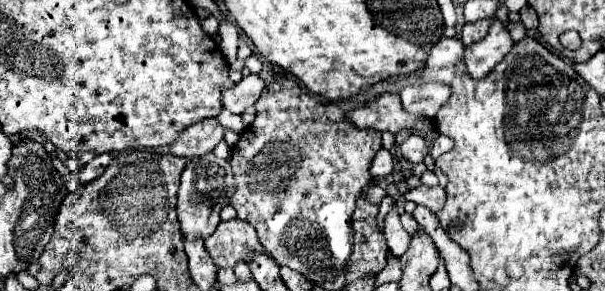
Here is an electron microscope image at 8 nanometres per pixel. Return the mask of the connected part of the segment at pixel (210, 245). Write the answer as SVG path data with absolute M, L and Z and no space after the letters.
M239 218L219 222L215 232L205 238L205 248L217 266L235 266L237 262L247 262L253 250L265 252L257 242L255 228Z

